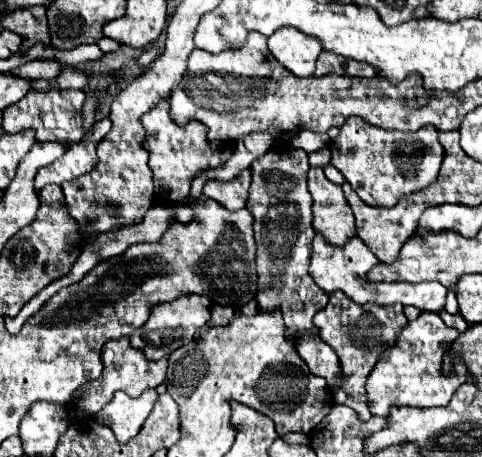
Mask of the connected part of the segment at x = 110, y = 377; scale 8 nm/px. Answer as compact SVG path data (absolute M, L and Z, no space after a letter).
M124 336L120 340L110 340L108 344L104 344L104 348L102 348L102 364L104 364L102 376L98 380L92 380L92 382L80 386L76 390L76 394L72 394L70 408L84 410L88 416L94 416L98 410L102 410L112 400L114 392L122 390L128 396L136 398L144 390L160 386L166 380L166 372L168 372L168 356L164 360L158 360L158 362L146 360L144 352L140 352L140 350L136 350L136 348L132 348L128 344L128 336Z

